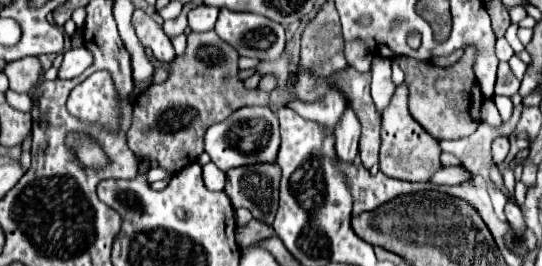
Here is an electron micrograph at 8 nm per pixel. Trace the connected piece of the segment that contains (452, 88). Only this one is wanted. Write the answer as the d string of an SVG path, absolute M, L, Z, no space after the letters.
M466 48L464 56L448 68L438 68L434 64L424 64L414 58L396 58L394 62L404 70L406 84L408 84L408 108L412 118L432 136L438 140L444 138L460 138L466 136L466 130L476 130L480 124L480 104L482 92L474 78L474 60L478 56L476 48Z

